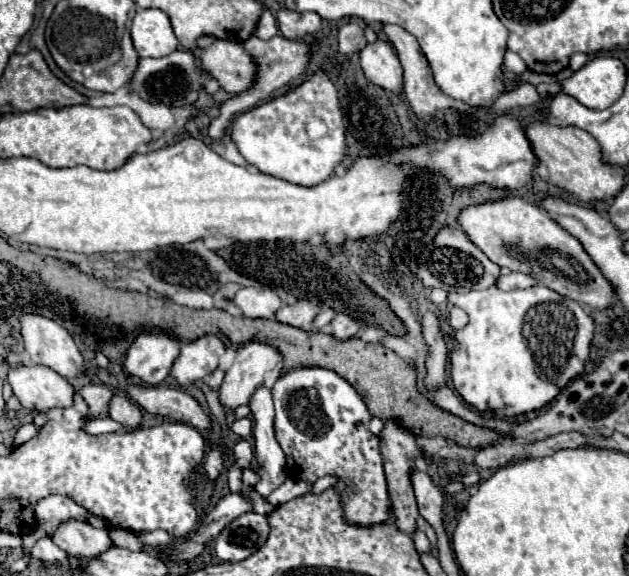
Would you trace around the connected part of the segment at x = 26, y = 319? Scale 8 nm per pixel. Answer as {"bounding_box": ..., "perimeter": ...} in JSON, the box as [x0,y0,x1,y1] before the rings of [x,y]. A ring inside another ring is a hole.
{"bounding_box":[21,315,85,379],"perimeter":[[[21,315],[21,335],[23,335],[23,343],[25,343],[25,353],[29,355],[33,365],[51,367],[53,371],[57,371],[59,375],[63,375],[67,379],[77,379],[77,377],[85,375],[85,361],[79,353],[75,341],[55,321],[41,317],[41,315]]]}

